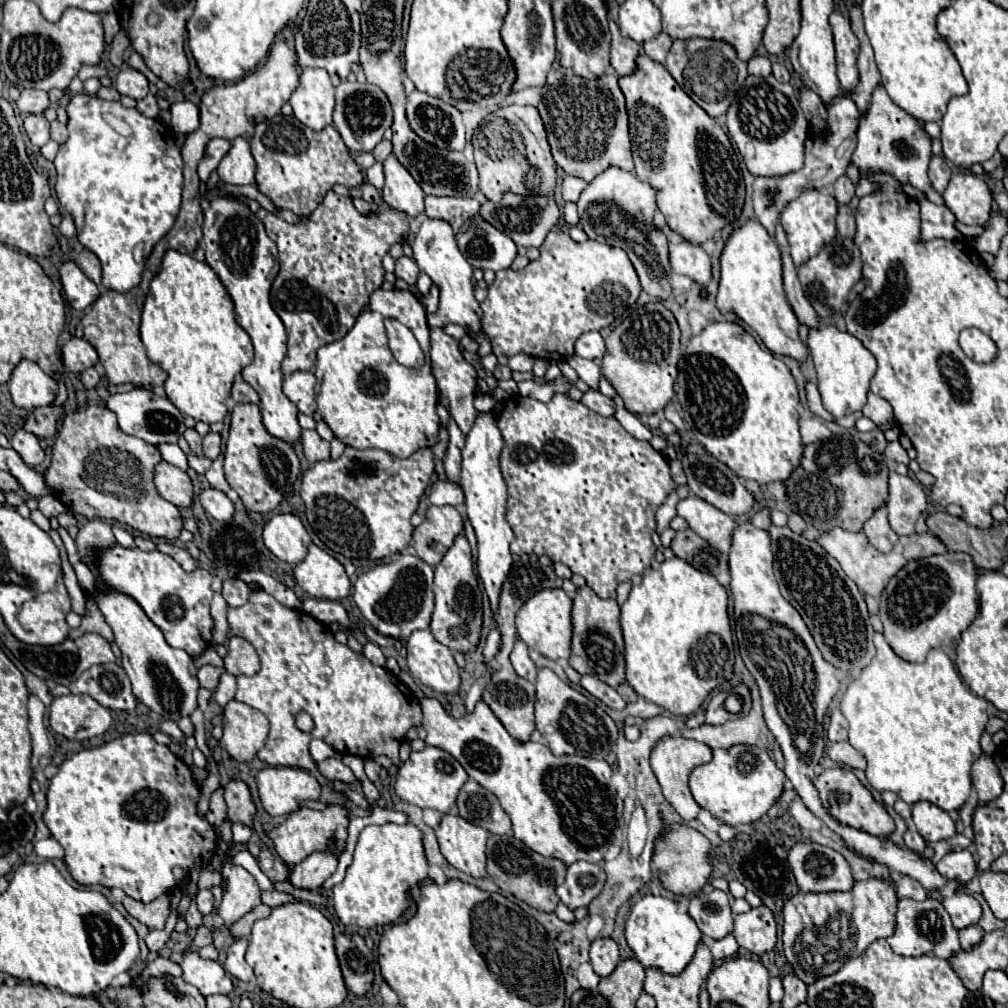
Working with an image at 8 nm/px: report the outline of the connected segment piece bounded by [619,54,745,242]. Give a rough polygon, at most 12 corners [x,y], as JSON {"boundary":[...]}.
{"boundary":[[663,64],[619,76],[635,174],[711,240],[745,182],[725,130]]}

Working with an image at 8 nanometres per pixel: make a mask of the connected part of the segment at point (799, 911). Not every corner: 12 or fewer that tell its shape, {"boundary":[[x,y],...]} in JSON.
{"boundary":[[889,880],[799,892],[785,958],[809,986],[891,936]]}

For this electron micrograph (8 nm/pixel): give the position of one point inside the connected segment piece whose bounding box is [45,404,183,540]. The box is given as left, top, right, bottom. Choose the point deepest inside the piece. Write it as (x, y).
(96, 471)

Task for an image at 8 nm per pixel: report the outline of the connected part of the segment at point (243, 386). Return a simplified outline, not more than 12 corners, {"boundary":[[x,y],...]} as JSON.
{"boundary":[[241,376],[235,378],[235,402],[259,404],[257,392]]}

